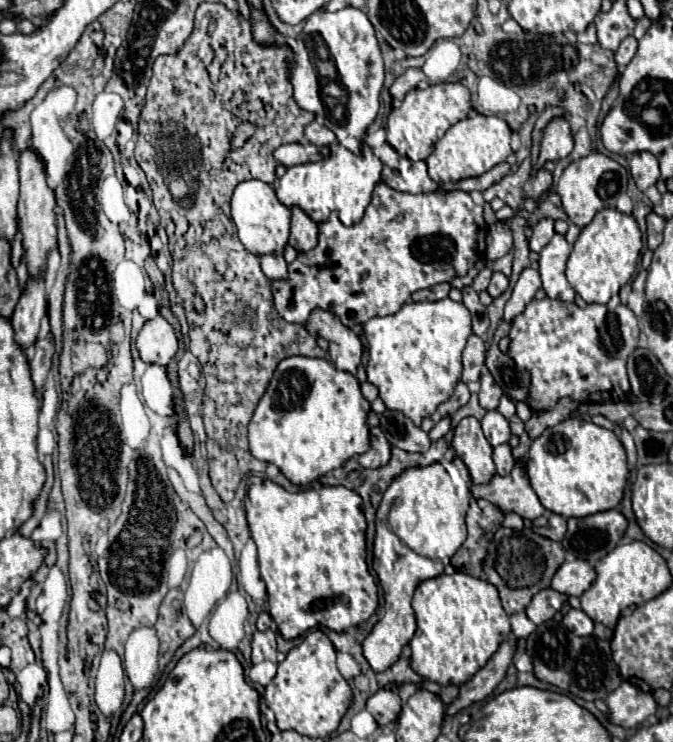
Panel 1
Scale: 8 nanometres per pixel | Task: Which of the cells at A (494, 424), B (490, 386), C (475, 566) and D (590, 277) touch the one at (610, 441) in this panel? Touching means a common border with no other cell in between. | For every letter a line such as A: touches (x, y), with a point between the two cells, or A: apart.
A: apart
B: apart
C: apart
D: apart

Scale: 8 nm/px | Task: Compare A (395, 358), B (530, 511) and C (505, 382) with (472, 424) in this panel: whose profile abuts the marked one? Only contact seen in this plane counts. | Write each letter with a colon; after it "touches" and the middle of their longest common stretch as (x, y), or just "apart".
A: apart
B: touches (485, 482)
C: apart

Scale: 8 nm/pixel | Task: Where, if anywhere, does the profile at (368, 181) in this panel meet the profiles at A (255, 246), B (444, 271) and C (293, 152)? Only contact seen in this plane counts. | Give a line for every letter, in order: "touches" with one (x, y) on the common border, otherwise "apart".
A: touches (279, 198)
B: touches (361, 216)
C: touches (311, 161)

